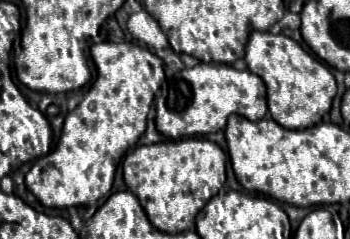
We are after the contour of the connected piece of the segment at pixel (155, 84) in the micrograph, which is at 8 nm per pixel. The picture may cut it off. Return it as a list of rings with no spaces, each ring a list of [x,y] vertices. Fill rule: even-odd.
[[[102,41],[91,46],[91,58],[97,66],[97,80],[83,102],[65,117],[57,148],[41,156],[25,176],[27,188],[49,208],[95,206],[109,194],[117,162],[145,132],[147,112],[165,79],[163,61],[133,42]]]

